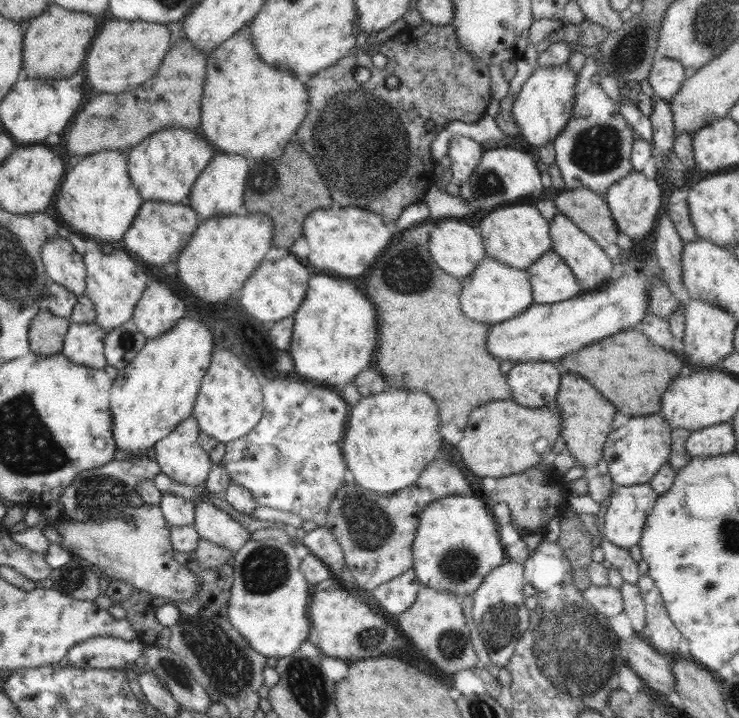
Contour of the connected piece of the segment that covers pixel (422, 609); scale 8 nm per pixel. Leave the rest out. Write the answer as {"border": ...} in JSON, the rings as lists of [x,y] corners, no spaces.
{"border":[[[421,585],[414,604],[408,610],[399,614],[397,624],[398,628],[402,630],[402,634],[406,638],[410,638],[410,642],[414,644],[414,648],[411,650],[412,659],[419,658],[416,650],[418,648],[420,654],[424,654],[428,660],[432,660],[440,670],[444,670],[448,674],[454,674],[454,672],[460,672],[460,670],[473,670],[476,668],[476,664],[480,665],[470,639],[470,629],[467,626],[466,617],[462,613],[462,607],[460,607],[460,600],[457,595],[447,590],[436,590]]]}

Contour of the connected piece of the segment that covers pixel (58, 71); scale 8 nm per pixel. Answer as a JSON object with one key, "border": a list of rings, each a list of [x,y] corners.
{"border":[[[51,3],[47,9],[24,26],[22,60],[25,78],[71,78],[83,65],[99,19]]]}

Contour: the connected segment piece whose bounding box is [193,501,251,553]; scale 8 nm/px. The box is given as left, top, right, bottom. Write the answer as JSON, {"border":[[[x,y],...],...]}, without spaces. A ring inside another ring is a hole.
{"border":[[[200,501],[195,504],[193,527],[204,540],[238,552],[250,539],[251,533],[225,511],[212,503]]]}

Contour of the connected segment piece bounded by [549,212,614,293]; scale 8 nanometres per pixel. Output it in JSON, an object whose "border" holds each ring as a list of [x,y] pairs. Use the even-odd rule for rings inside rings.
{"border":[[[558,212],[555,215],[552,222],[549,223],[549,235],[552,239],[551,248],[571,268],[582,293],[600,288],[602,284],[610,280],[612,268],[614,268],[610,257],[603,251],[603,248],[600,248],[599,244],[596,244],[595,240],[592,240],[591,236],[582,232],[567,216]]]}

